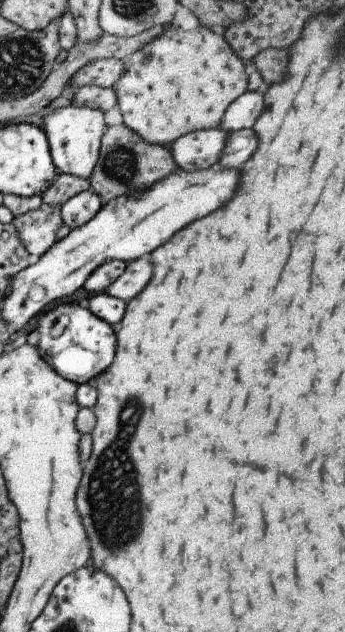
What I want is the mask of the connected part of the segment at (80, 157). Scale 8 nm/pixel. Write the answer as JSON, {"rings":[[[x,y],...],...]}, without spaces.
{"rings":[[[69,105],[59,107],[41,114],[42,129],[46,134],[51,153],[51,160],[60,173],[69,173],[84,179],[89,179],[99,158],[100,146],[107,125],[104,112],[90,106],[74,107]]]}

